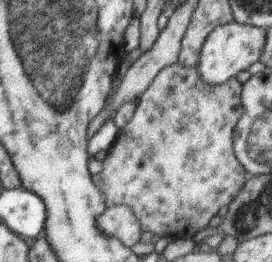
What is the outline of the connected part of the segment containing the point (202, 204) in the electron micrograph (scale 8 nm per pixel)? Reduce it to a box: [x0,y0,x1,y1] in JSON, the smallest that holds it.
[92,62,246,238]

